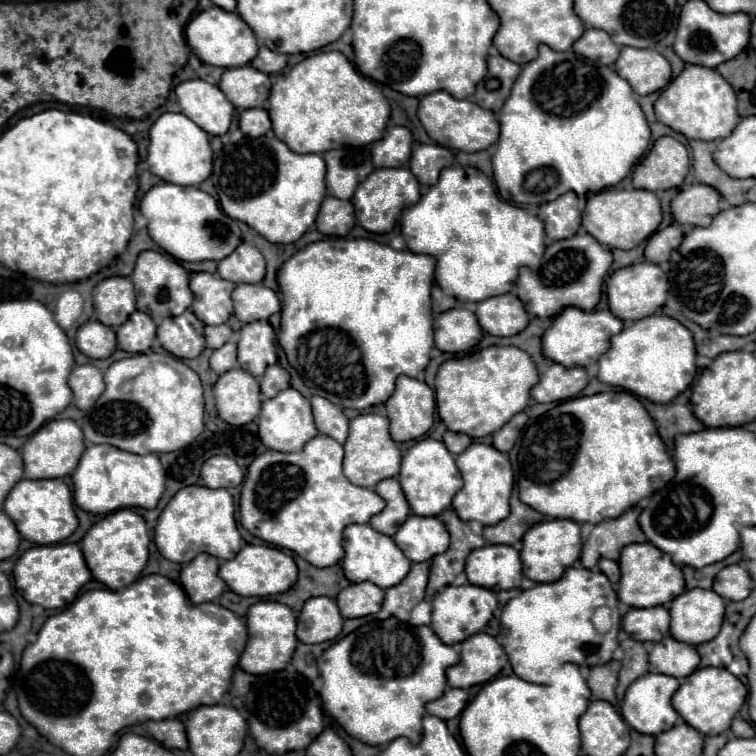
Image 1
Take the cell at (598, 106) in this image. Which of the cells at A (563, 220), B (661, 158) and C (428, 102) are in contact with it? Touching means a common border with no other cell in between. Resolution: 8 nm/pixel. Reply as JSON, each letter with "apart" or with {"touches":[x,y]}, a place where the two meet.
{"A":{"touches":[551,201]},"B":{"touches":[640,158]},"C":{"touches":[498,131]}}

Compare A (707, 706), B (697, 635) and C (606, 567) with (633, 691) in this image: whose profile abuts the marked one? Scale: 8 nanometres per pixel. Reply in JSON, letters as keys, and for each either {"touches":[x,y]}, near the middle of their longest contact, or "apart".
{"A":{"touches":[673,705]},"B":"apart","C":"apart"}

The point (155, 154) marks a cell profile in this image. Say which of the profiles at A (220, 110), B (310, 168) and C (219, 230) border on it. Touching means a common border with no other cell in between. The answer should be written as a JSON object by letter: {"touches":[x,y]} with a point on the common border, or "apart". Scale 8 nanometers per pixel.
{"A":{"touches":[195,123]},"B":{"touches":[212,158]},"C":{"touches":[180,184]}}

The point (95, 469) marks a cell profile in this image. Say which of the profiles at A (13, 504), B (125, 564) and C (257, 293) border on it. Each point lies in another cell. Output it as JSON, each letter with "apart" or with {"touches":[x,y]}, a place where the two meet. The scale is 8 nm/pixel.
{"A":{"touches":[72,493]},"B":{"touches":[115,510]},"C":"apart"}

